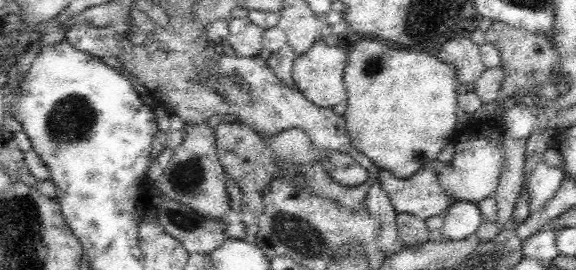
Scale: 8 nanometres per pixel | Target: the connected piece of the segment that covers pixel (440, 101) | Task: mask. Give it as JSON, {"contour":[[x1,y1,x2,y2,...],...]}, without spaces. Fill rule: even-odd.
{"contour":[[361,40,348,52,344,70,346,110,343,114,353,148,399,178,412,177,419,169,432,165,458,132,456,72,453,65,441,62,434,53,395,50,373,40]]}

